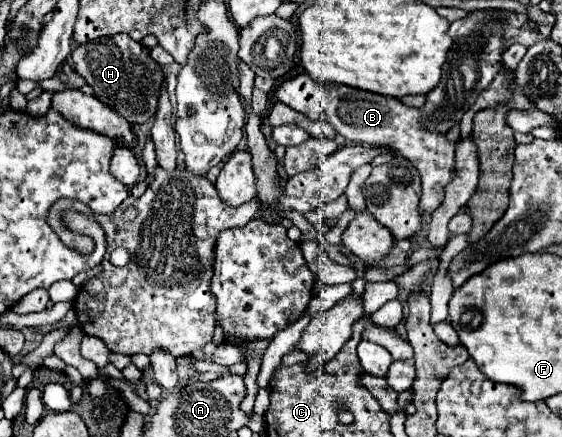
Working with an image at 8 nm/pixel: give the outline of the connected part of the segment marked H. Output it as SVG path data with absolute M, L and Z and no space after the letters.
M126 33L100 37L90 43L78 45L72 51L74 69L84 77L84 81L94 89L94 95L98 101L102 101L106 107L118 111L118 115L126 117L128 123L146 123L154 117L158 95L164 83L162 69L150 59L150 55L144 51L144 47L134 41Z

